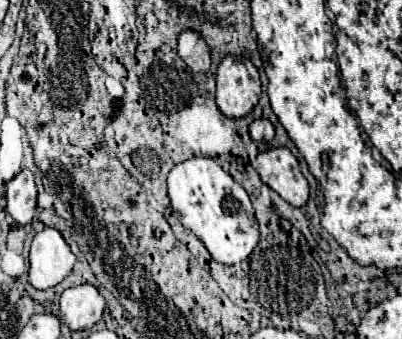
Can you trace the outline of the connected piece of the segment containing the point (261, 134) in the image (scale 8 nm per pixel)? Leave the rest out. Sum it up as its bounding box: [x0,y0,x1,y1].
[250,118,274,142]

